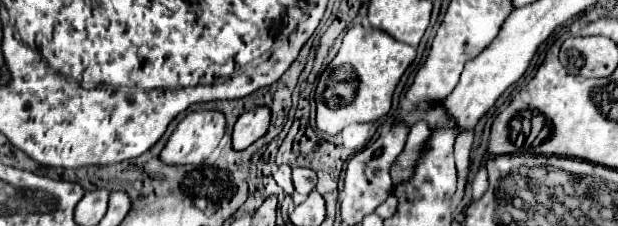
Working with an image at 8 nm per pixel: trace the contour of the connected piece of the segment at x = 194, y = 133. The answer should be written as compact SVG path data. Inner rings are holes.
M191 111L167 139L159 159L167 165L199 165L219 145L225 133L221 111Z

